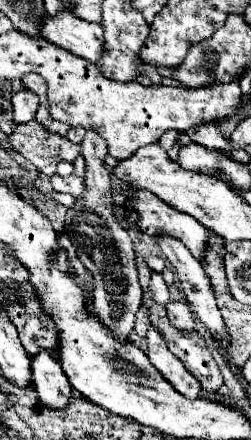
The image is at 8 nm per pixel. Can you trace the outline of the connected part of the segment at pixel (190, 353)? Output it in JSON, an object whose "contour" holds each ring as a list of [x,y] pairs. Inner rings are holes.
{"contour":[[[137,259],[137,267],[139,267],[139,283],[141,283],[141,287],[143,287],[143,303],[149,307],[149,319],[151,319],[151,325],[155,325],[161,333],[163,333],[163,337],[165,337],[165,341],[167,341],[167,345],[169,345],[169,351],[173,353],[173,355],[177,355],[181,361],[183,361],[183,365],[199,379],[199,383],[201,383],[201,387],[203,389],[207,389],[209,393],[213,393],[213,391],[217,391],[221,385],[223,385],[223,375],[221,375],[221,369],[219,369],[219,365],[217,365],[217,361],[213,359],[213,355],[211,355],[211,349],[205,345],[205,339],[203,339],[203,335],[199,333],[199,331],[191,331],[191,333],[187,333],[187,331],[181,331],[181,329],[177,329],[177,327],[173,327],[171,325],[171,321],[167,319],[167,311],[165,311],[165,305],[161,305],[161,303],[155,303],[153,301],[153,297],[151,297],[151,291],[149,291],[149,277],[151,277],[151,269],[147,267],[147,263],[143,261],[143,259]]]}

